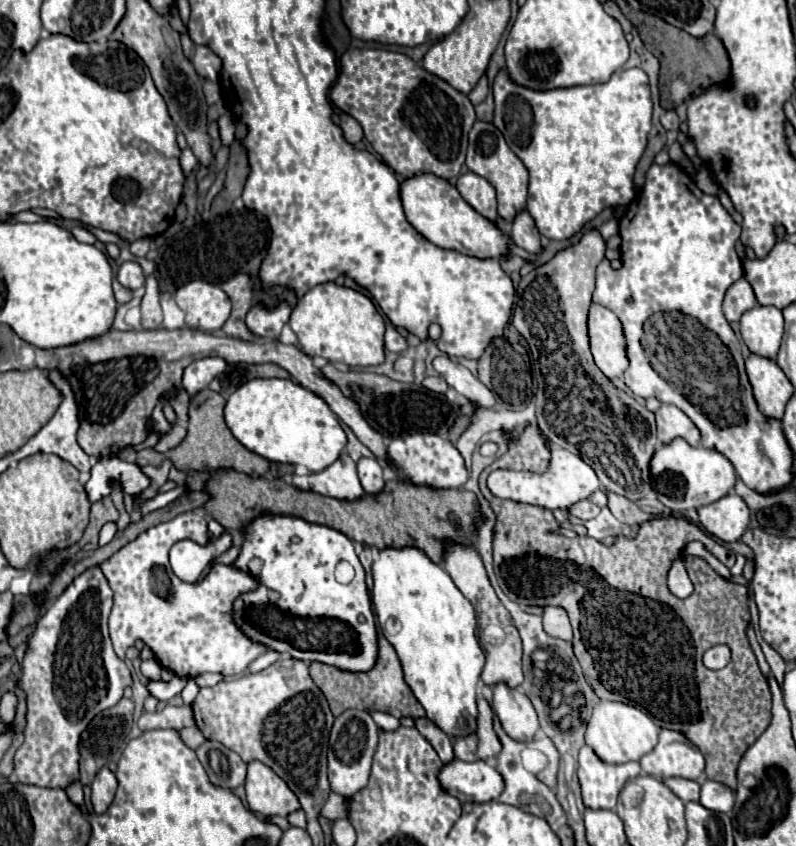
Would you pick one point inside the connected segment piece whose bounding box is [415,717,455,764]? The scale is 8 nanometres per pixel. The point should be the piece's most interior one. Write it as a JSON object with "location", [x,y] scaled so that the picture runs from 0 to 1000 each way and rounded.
{"location":[552,875]}

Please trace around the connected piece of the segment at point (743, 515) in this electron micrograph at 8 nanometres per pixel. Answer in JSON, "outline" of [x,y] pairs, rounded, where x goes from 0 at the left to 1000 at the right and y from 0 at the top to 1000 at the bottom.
{"outline":[[[913,584],[876,603],[883,624],[908,641],[926,641],[941,622],[941,600],[926,584]]]}

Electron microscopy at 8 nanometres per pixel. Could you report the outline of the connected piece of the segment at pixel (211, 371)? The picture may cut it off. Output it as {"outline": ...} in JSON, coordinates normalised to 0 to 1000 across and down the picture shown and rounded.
{"outline":[[[253,423],[240,428],[230,440],[230,461],[237,468],[250,466],[263,456],[268,447],[280,442],[285,435],[285,428],[280,423]]]}

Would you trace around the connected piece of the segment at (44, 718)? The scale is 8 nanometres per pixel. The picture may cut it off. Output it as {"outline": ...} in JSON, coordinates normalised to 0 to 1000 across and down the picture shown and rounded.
{"outline":[[[114,669],[99,678],[69,712],[64,712],[59,726],[46,735],[46,742],[36,754],[36,771],[29,780],[29,799],[24,801],[24,811],[34,820],[34,858],[31,877],[19,891],[19,910],[11,917],[14,927],[84,931],[99,922],[99,870],[107,865],[117,846],[144,835],[152,827],[157,811],[165,811],[165,794],[142,771],[134,747],[139,714],[142,700],[127,671]]]}

